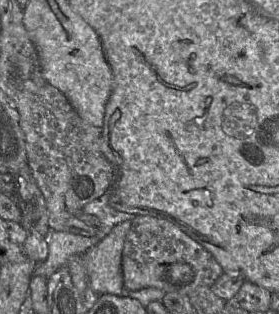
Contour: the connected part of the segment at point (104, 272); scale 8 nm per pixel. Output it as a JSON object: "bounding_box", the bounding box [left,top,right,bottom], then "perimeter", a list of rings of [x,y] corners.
{"bounding_box":[82,220,131,294],"perimeter":[[[131,220],[115,225],[97,244],[82,255],[90,286],[98,294],[123,294],[122,251]]]}

